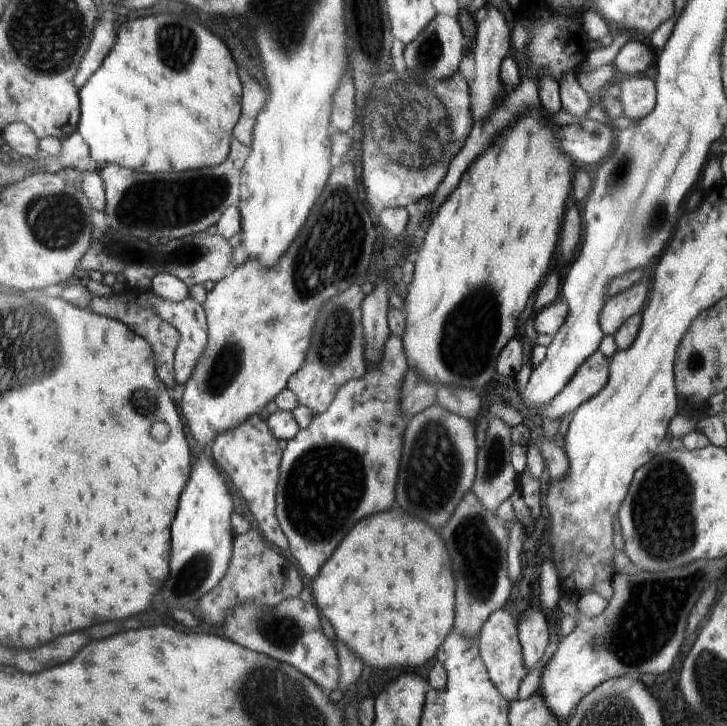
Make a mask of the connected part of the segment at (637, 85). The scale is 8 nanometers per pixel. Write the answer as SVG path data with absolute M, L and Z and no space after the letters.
M622 76L622 79L613 90L622 106L622 116L632 121L649 116L657 100L654 80L626 76Z

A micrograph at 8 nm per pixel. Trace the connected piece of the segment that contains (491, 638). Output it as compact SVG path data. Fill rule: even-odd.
M496 610L490 614L486 624L482 626L478 634L478 650L482 662L488 670L488 676L492 684L498 688L498 692L512 703L518 697L521 682L528 675L529 670L524 666L524 658L521 650L517 620L512 618L512 614L506 610Z

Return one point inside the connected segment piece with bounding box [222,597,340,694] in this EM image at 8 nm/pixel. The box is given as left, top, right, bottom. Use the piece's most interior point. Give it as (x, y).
(292, 632)

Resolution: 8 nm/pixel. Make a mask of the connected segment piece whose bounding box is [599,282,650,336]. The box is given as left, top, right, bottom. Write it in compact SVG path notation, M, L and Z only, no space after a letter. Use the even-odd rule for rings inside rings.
M638 282L624 292L607 298L600 312L600 329L605 336L613 336L628 318L642 310L644 301L648 300L648 284Z

